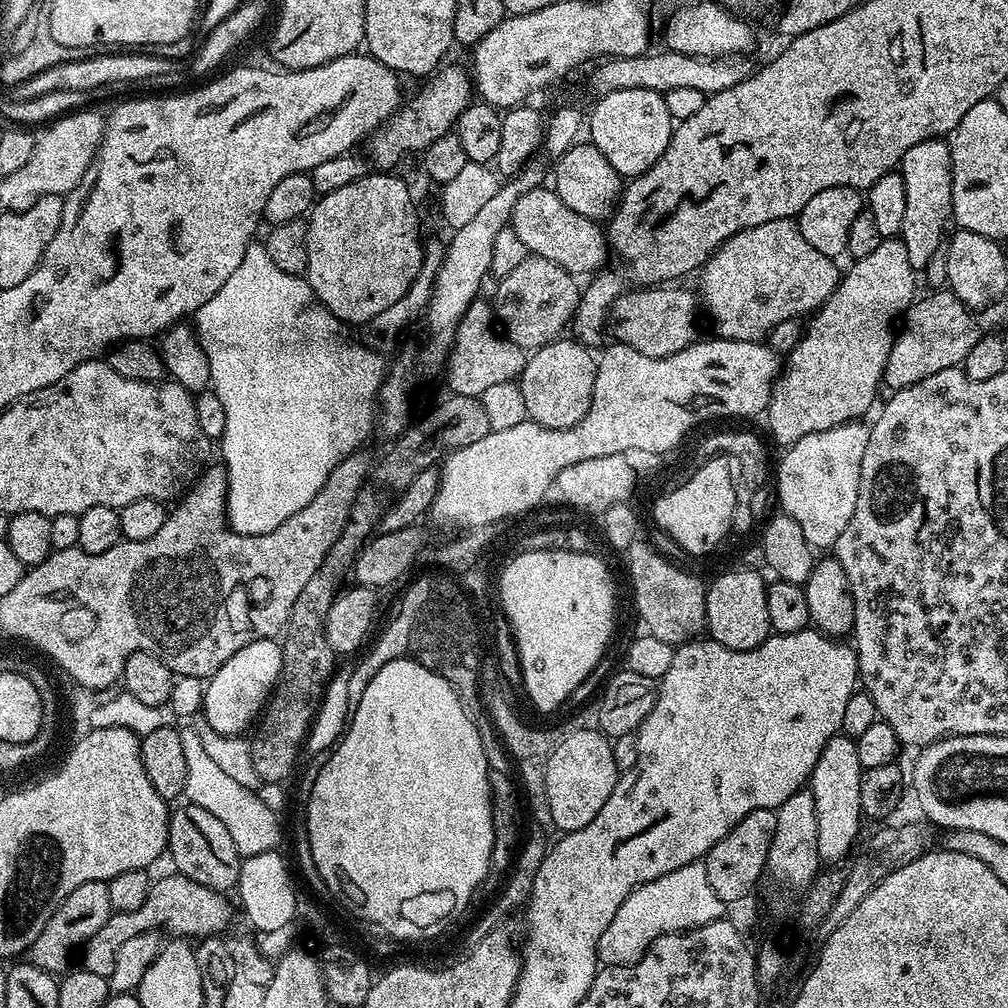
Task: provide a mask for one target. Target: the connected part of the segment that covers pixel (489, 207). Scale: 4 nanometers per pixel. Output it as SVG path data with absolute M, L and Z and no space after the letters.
M533 158L527 164L520 167L520 171L511 177L512 184L500 186L494 198L488 199L486 206L480 207L479 213L466 226L455 229L451 233L452 241L447 241L444 250L444 261L436 275L436 281L432 283L432 297L428 303L428 307L422 313L422 321L424 320L424 333L420 336L420 341L412 340L404 349L399 349L400 357L396 361L391 361L390 367L387 369L384 381L380 387L378 397L378 428L388 435L388 438L395 438L409 427L412 416L412 391L419 384L428 384L436 375L441 375L442 369L445 367L449 352L456 342L456 331L462 322L462 318L466 314L466 310L481 295L480 283L483 282L484 276L490 273L490 250L494 250L494 238L498 235L498 230L509 227L512 218L512 208L516 204L516 199L522 194L526 194L530 190L541 187L545 183L544 175L549 175L550 164L541 158Z

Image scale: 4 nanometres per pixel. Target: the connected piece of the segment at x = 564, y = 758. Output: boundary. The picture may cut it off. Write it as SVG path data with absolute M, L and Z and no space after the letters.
M596 726L588 729L573 727L571 731L568 733L565 731L561 735L560 741L550 754L549 761L545 764L546 800L549 802L551 817L554 818L560 834L582 830L582 826L586 826L586 822L594 822L594 814L598 814L598 810L602 810L602 806L606 806L606 798L610 798L618 779L612 740L601 733Z

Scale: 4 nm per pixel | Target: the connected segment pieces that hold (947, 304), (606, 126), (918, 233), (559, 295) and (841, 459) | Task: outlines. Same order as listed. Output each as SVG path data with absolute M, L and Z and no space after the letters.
M932 290L927 294L929 296L921 295L904 313L902 323L895 333L883 378L883 383L887 387L889 384L889 389L909 388L914 386L914 382L922 382L922 378L930 378L930 374L938 374L938 370L963 365L966 354L970 354L970 350L974 350L974 346L980 341L982 329L979 322L972 317L975 316L973 309L964 305L950 290Z
M614 90L599 97L595 102L597 104L593 106L592 113L589 111L586 116L586 132L588 128L587 139L600 151L602 158L606 158L610 166L614 166L621 178L640 176L646 170L650 170L650 166L654 166L654 162L662 158L666 146L670 146L674 127L664 96L654 90Z
M937 138L910 146L898 165L898 171L906 186L906 211L898 238L906 246L910 266L923 270L934 250L946 240L944 227L952 220L952 159L948 140Z
M529 254L519 266L510 274L499 277L496 288L496 304L494 300L494 316L504 329L503 335L509 340L513 340L519 348L525 350L535 350L553 344L555 340L561 339L565 335L564 327L573 323L576 308L580 304L581 285L576 285L577 277L573 273L562 270L554 262L550 262L541 256Z
M849 422L839 424L830 430L818 430L814 434L806 434L798 438L798 442L787 445L783 449L784 457L780 465L775 465L776 496L780 499L783 515L794 518L798 522L806 542L813 549L831 549L838 542L842 530L850 526L850 518L854 518L854 506L858 506L858 490L860 489L860 475L862 474L862 454L866 454L868 445L869 425L864 422Z

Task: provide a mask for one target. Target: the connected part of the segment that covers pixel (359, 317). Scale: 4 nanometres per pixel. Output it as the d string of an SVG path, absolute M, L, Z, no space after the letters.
M369 174L342 190L320 196L313 203L306 223L306 279L317 300L326 305L345 325L363 326L382 314L382 310L394 306L410 290L424 261L424 245L420 236L420 220L412 205L412 192L396 174Z

